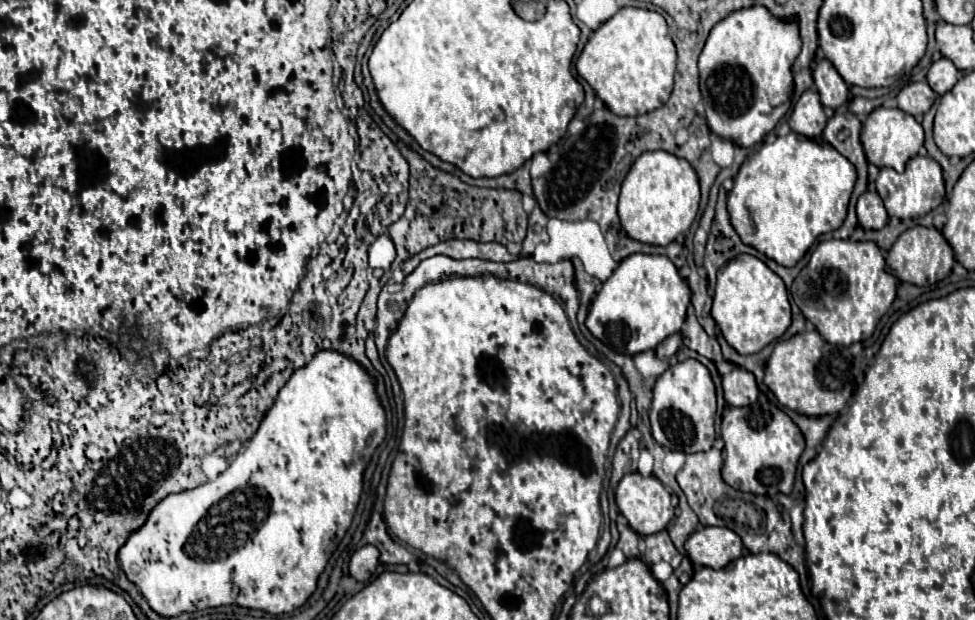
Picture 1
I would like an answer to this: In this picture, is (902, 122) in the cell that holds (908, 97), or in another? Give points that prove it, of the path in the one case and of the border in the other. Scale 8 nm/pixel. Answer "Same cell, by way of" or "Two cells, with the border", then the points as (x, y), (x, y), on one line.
Two cells, with the border (895, 106), (897, 108), (900, 108), (902, 111), (905, 111), (906, 113), (912, 115), (912, 117), (914, 117), (916, 121), (921, 122)

